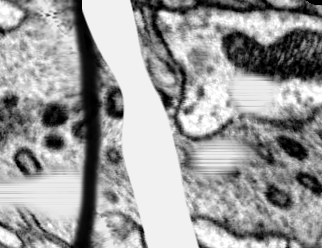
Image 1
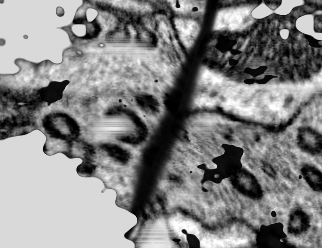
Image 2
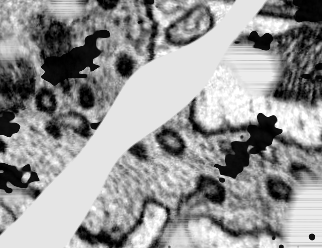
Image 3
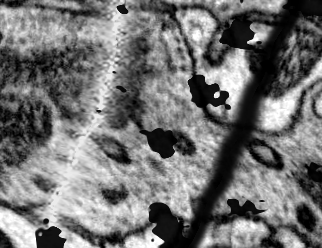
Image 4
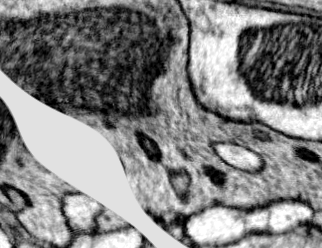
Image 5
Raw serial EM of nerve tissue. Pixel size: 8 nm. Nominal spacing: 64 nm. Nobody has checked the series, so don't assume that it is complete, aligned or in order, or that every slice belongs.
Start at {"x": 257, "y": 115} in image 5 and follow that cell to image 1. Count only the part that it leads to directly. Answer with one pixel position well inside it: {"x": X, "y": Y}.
{"x": 229, "y": 57}

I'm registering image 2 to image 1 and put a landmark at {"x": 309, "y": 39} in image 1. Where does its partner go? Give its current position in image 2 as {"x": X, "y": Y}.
{"x": 287, "y": 21}

